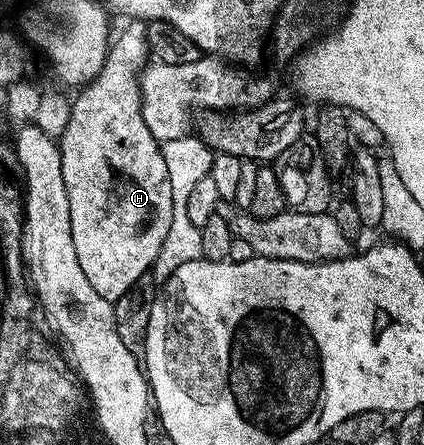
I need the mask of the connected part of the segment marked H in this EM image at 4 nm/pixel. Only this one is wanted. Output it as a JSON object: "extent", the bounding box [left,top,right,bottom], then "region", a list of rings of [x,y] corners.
{"extent":[59,20,173,303],"region":[[[131,20],[123,31],[114,35],[113,41],[107,47],[107,59],[97,72],[92,82],[87,83],[74,95],[71,103],[71,119],[65,126],[64,134],[59,137],[59,155],[61,156],[61,176],[65,176],[65,192],[69,196],[69,224],[73,232],[73,248],[77,248],[77,264],[81,264],[81,272],[93,284],[93,292],[105,300],[115,303],[125,292],[129,292],[144,277],[143,274],[152,269],[157,260],[157,252],[161,252],[161,244],[165,244],[165,236],[169,232],[169,223],[173,220],[173,188],[167,179],[165,168],[165,156],[161,149],[161,143],[149,132],[143,115],[141,104],[141,92],[139,91],[139,75],[143,73],[144,66],[149,62],[149,51],[147,49],[147,22],[143,20]]]}

